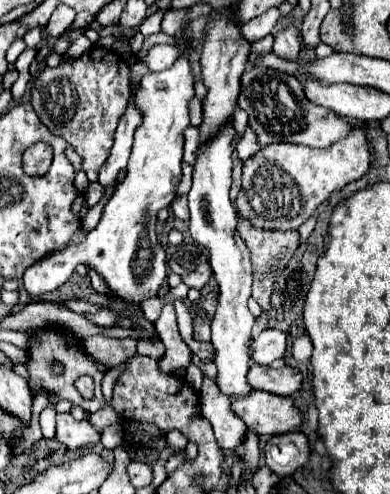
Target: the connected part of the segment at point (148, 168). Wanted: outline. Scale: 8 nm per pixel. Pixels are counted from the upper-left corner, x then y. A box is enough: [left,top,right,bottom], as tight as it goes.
[23,46,195,302]

